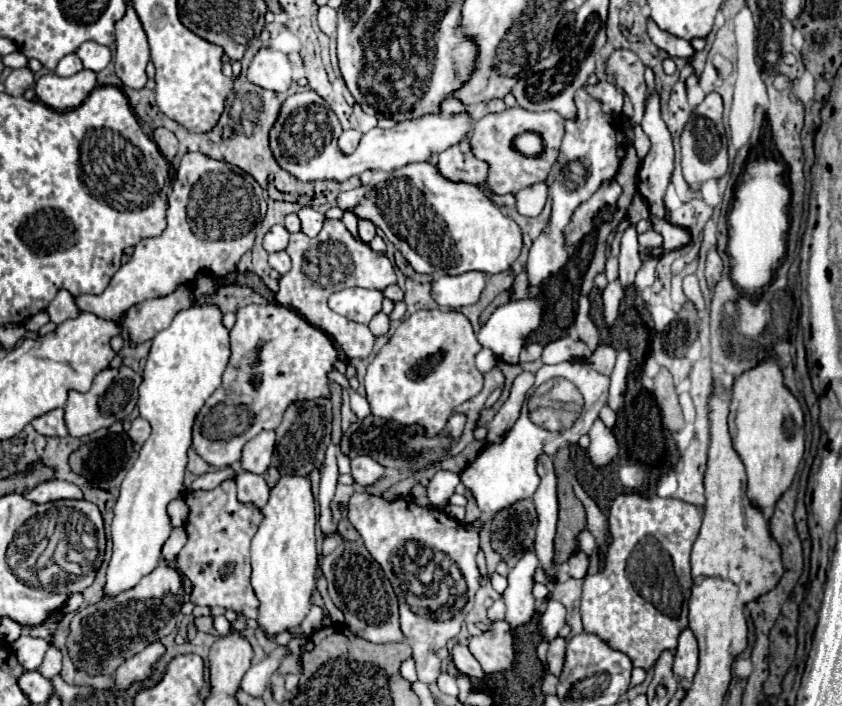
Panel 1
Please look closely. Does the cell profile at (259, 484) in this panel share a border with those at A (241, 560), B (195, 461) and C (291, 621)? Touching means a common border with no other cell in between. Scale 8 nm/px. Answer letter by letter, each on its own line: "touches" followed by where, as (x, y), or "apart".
A: touches (239, 499)
B: apart
C: touches (267, 498)

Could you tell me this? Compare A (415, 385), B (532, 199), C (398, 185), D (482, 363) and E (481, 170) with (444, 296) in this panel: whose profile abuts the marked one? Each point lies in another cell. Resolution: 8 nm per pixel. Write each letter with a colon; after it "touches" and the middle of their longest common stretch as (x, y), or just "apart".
A: touches (448, 308)
B: apart
C: touches (462, 273)
D: apart
E: apart

